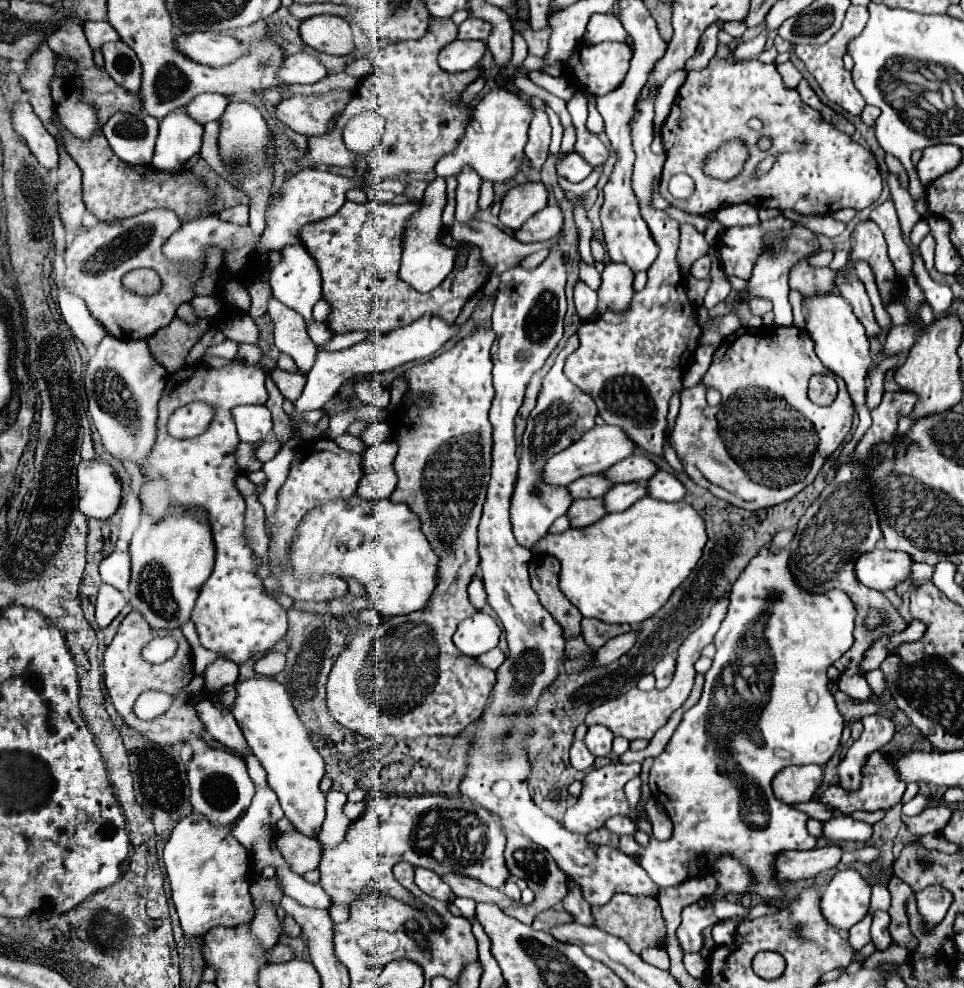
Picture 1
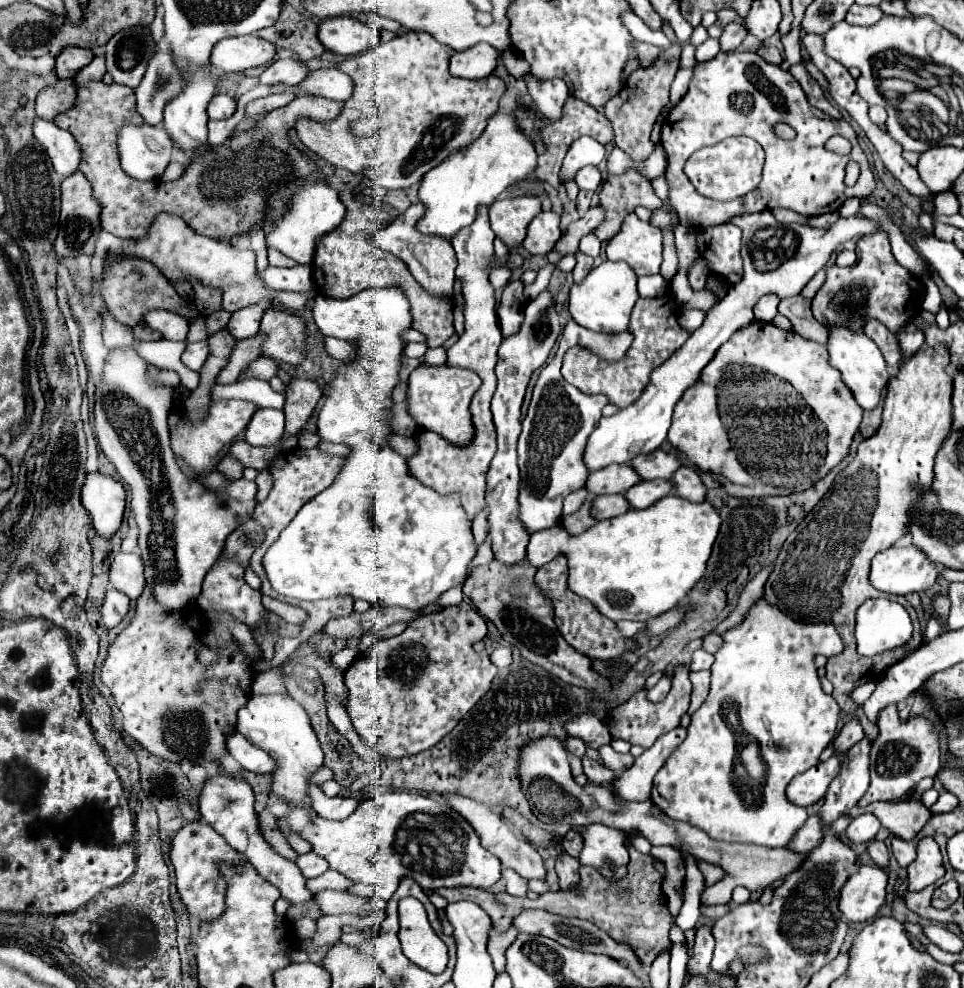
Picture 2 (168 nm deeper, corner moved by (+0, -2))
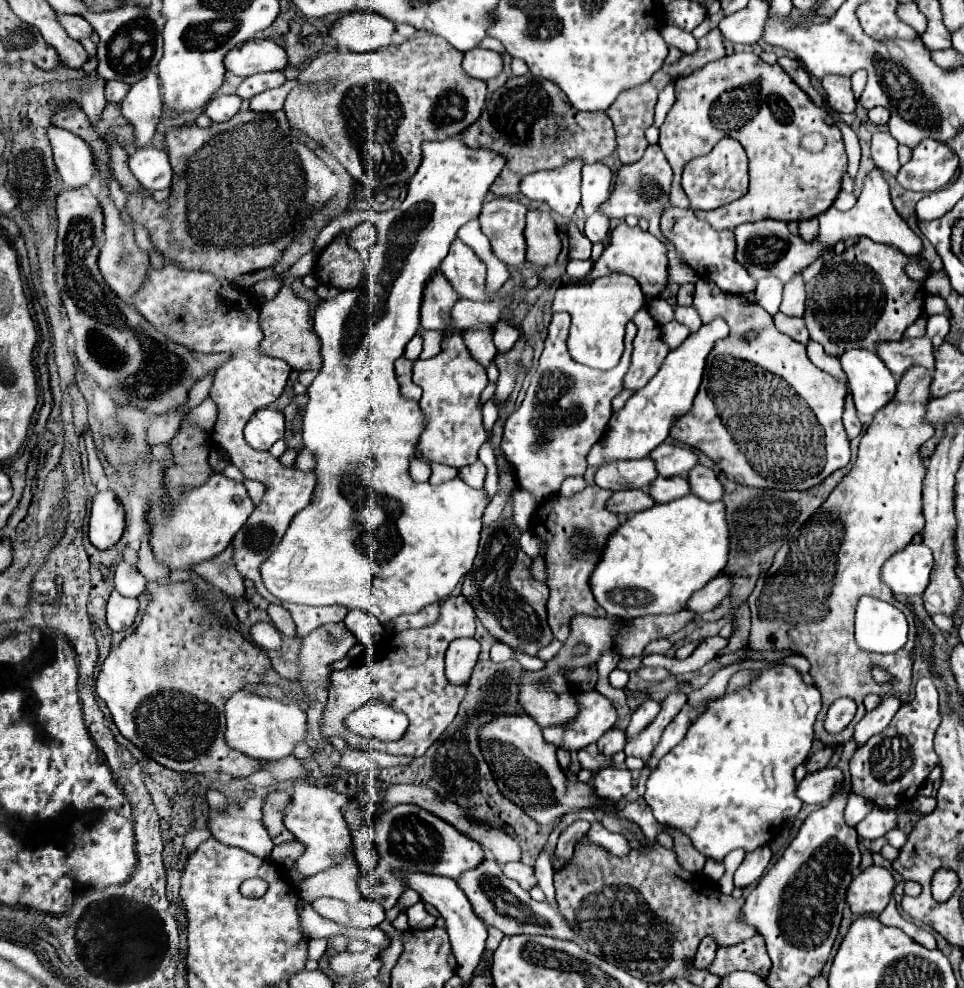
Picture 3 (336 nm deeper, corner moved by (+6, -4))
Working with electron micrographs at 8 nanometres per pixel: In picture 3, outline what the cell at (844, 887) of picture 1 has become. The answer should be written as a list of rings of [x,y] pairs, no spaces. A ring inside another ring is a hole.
[[[868,866],[858,874],[846,892],[846,902],[854,914],[872,914],[878,916],[894,890],[892,874],[882,866]]]

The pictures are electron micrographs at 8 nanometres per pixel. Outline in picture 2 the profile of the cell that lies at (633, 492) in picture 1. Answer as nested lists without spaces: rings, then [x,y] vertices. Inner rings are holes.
[[[642,480],[638,486],[632,486],[626,492],[626,498],[630,498],[632,508],[648,508],[656,500],[668,496],[674,492],[674,482],[672,480]]]

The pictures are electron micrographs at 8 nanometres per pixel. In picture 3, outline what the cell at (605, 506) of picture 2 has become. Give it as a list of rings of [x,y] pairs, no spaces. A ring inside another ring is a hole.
[[[620,490],[620,492],[614,492],[606,502],[606,508],[610,512],[622,514],[622,516],[630,516],[652,506],[654,506],[654,500],[644,490]]]

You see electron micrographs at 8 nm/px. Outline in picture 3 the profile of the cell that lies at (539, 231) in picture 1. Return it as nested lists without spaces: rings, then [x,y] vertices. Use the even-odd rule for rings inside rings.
[[[530,210],[526,220],[526,260],[546,266],[556,260],[562,250],[562,240],[556,234],[556,222],[550,212]]]

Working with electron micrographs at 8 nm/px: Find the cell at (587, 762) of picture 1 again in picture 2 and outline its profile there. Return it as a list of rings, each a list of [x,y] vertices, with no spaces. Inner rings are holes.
[[[582,758],[582,766],[584,766],[584,774],[586,774],[588,780],[594,782],[594,784],[610,784],[610,782],[614,782],[614,778],[616,778],[616,774],[614,774],[610,768],[606,768],[604,764],[600,764],[600,762],[596,762],[596,760]]]

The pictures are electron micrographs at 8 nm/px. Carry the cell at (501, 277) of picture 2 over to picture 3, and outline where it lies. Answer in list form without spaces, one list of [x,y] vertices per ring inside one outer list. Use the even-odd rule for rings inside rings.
[[[454,240],[444,264],[440,266],[458,296],[468,300],[488,300],[486,296],[486,264],[462,240]]]

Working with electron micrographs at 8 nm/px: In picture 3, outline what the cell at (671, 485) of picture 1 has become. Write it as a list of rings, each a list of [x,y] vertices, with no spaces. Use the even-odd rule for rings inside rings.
[[[694,466],[688,472],[688,482],[690,482],[692,494],[696,494],[698,498],[702,498],[706,502],[716,502],[722,496],[722,486],[720,486],[718,478],[714,476],[712,470],[708,470],[704,466]]]

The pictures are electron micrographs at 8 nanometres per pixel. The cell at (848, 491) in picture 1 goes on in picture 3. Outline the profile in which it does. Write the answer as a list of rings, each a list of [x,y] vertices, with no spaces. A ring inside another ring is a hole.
[[[922,366],[910,368],[900,382],[898,390],[894,394],[894,400],[890,400],[872,420],[866,434],[860,440],[858,446],[858,458],[850,474],[842,478],[842,482],[832,490],[828,500],[812,514],[810,520],[806,520],[798,532],[796,538],[788,542],[784,552],[776,552],[772,566],[762,576],[760,582],[756,582],[754,592],[748,598],[748,606],[752,610],[752,630],[748,648],[752,650],[796,650],[804,658],[810,660],[812,668],[810,674],[814,678],[814,684],[822,692],[822,710],[816,718],[816,738],[834,744],[834,734],[824,730],[824,720],[830,704],[842,696],[852,698],[858,704],[856,722],[864,716],[864,696],[874,694],[888,694],[888,688],[892,684],[878,686],[872,668],[880,666],[890,676],[894,676],[898,690],[908,684],[908,692],[900,692],[902,702],[908,700],[908,694],[912,690],[912,648],[916,642],[916,624],[914,614],[910,608],[902,608],[910,622],[910,634],[908,634],[908,648],[888,654],[888,656],[868,656],[866,652],[858,652],[856,640],[852,636],[854,628],[854,610],[860,596],[876,596],[884,602],[896,600],[896,606],[900,606],[898,598],[890,592],[886,584],[880,582],[880,564],[888,560],[892,552],[898,552],[904,548],[904,544],[910,544],[912,538],[922,530],[924,516],[922,516],[922,480],[926,474],[924,460],[920,456],[920,448],[934,436],[934,426],[926,422],[926,406],[930,400],[930,384],[932,384],[932,372],[926,372]]]

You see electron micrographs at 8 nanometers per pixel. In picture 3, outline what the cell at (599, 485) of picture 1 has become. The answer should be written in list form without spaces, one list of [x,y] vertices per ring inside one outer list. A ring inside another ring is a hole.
[[[650,458],[642,460],[612,460],[602,464],[594,476],[594,484],[606,490],[636,490],[648,488],[656,478],[656,468]]]

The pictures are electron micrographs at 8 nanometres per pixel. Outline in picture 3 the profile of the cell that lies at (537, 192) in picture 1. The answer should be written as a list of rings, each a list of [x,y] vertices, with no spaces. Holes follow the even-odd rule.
[[[494,198],[480,212],[480,228],[492,240],[494,254],[508,266],[520,266],[526,254],[524,224],[528,208],[512,198]]]

